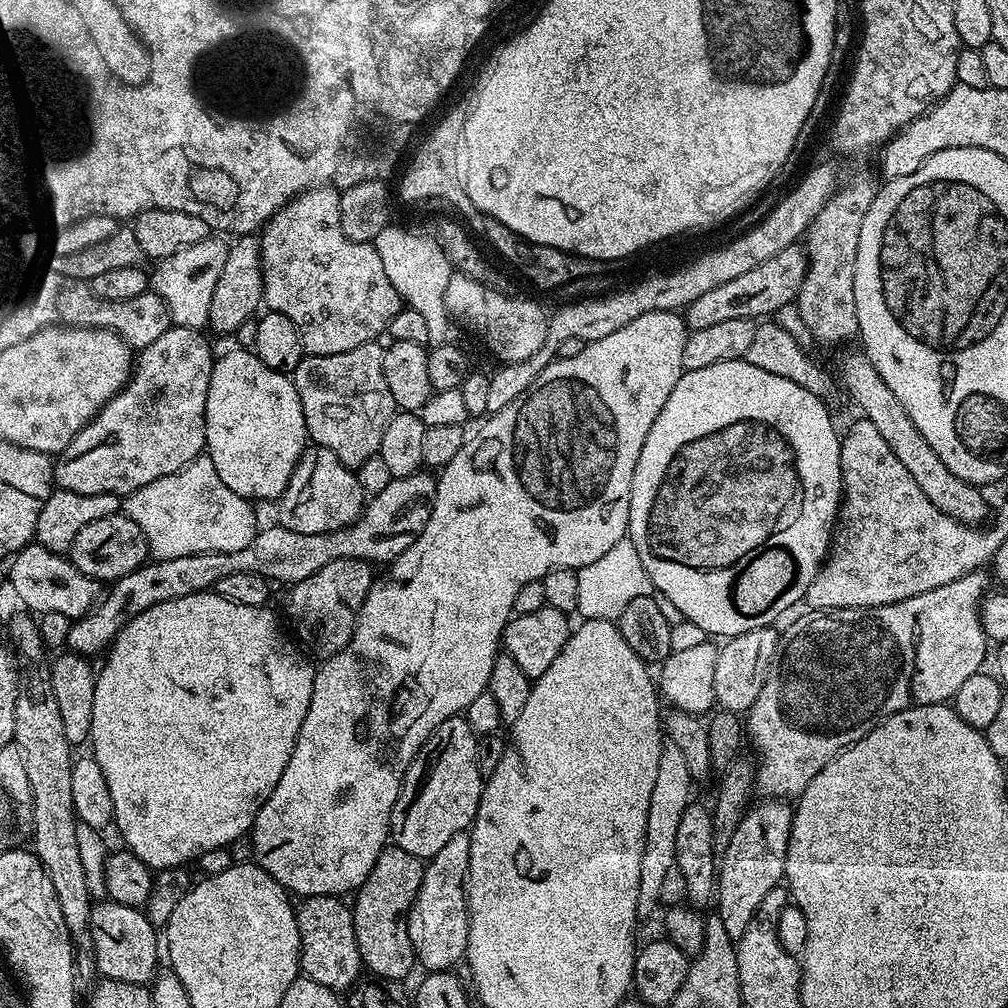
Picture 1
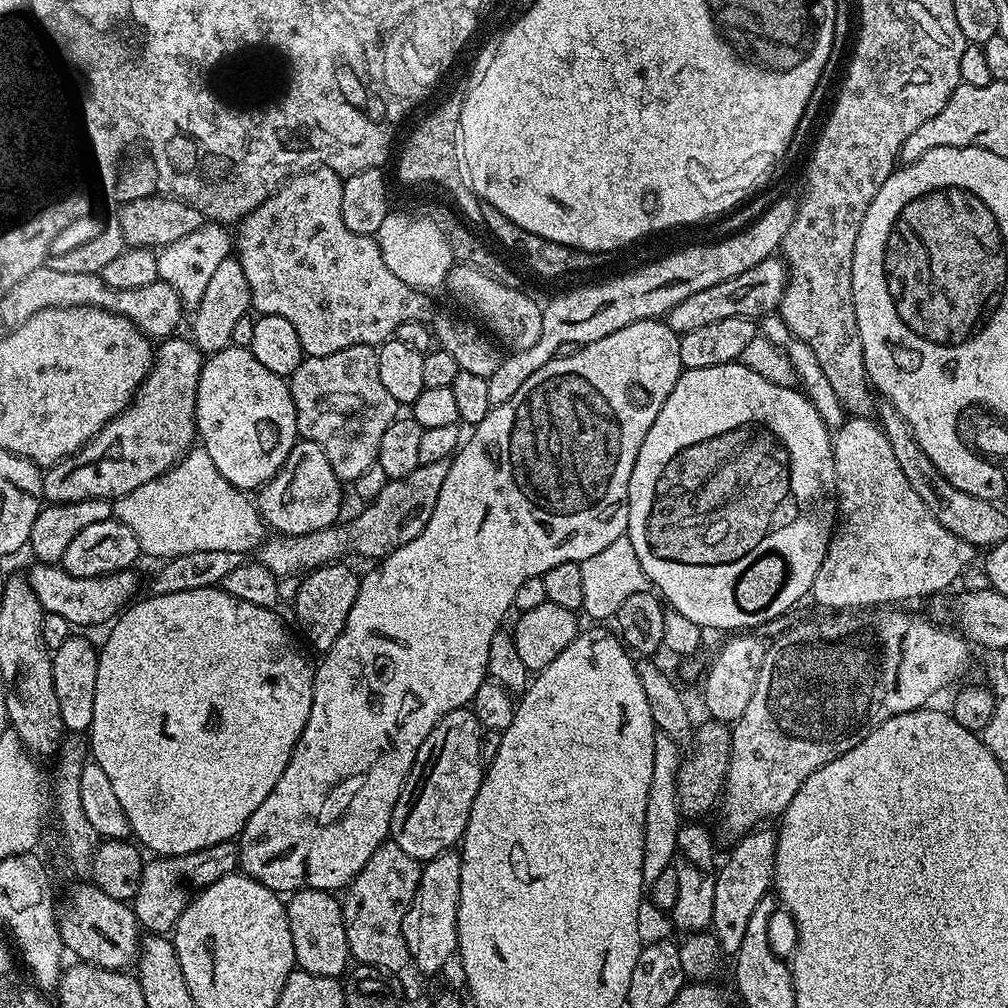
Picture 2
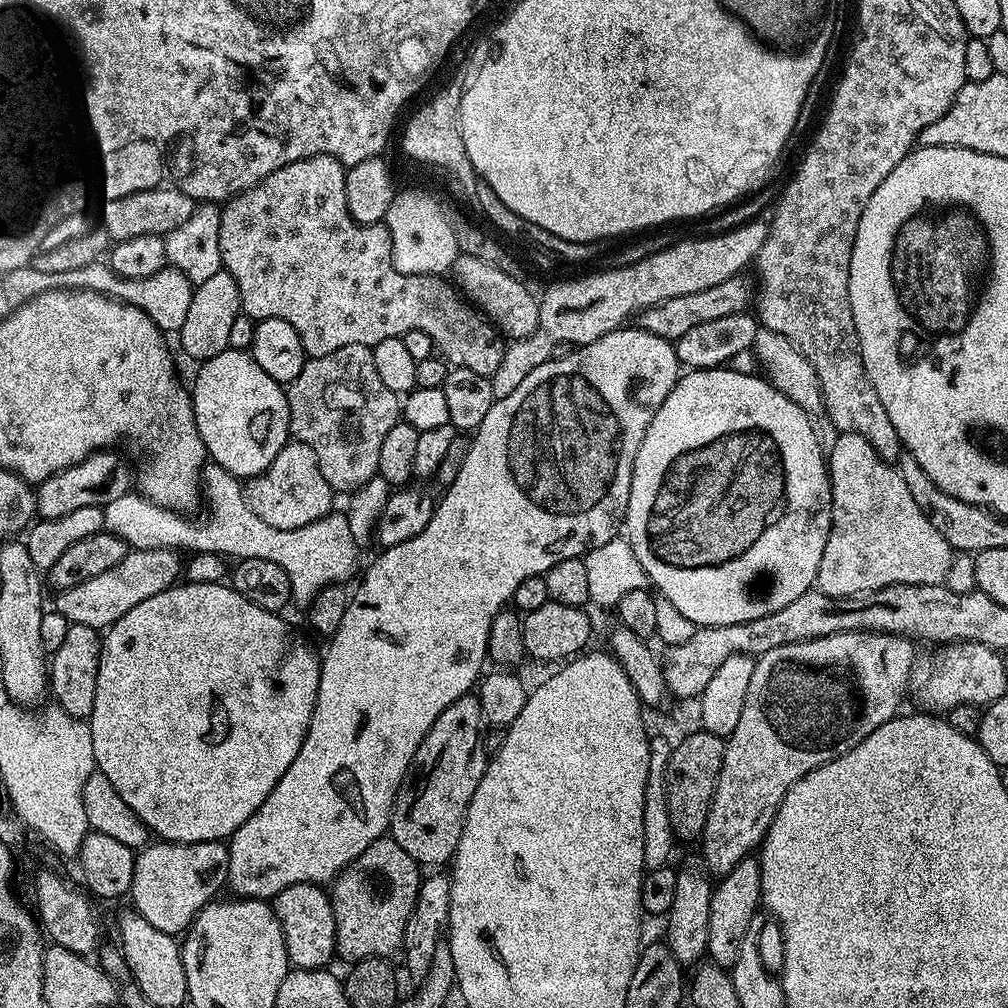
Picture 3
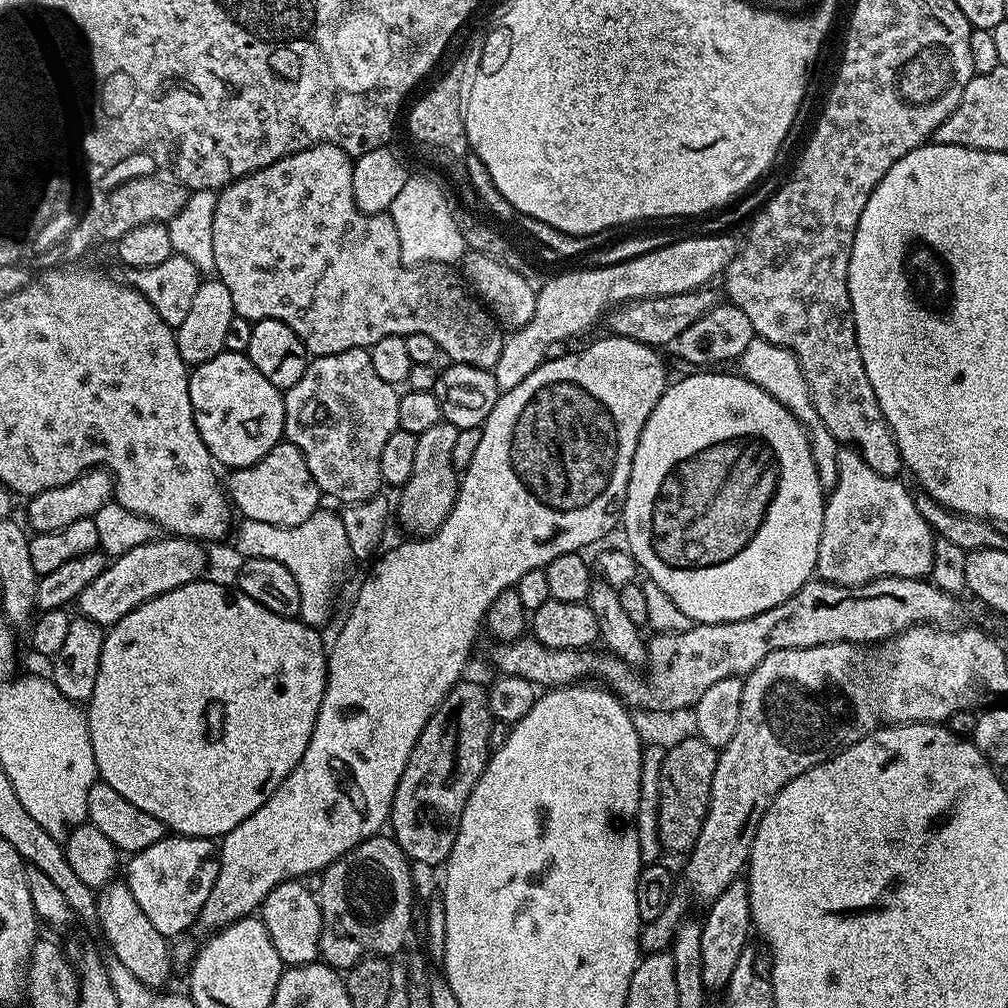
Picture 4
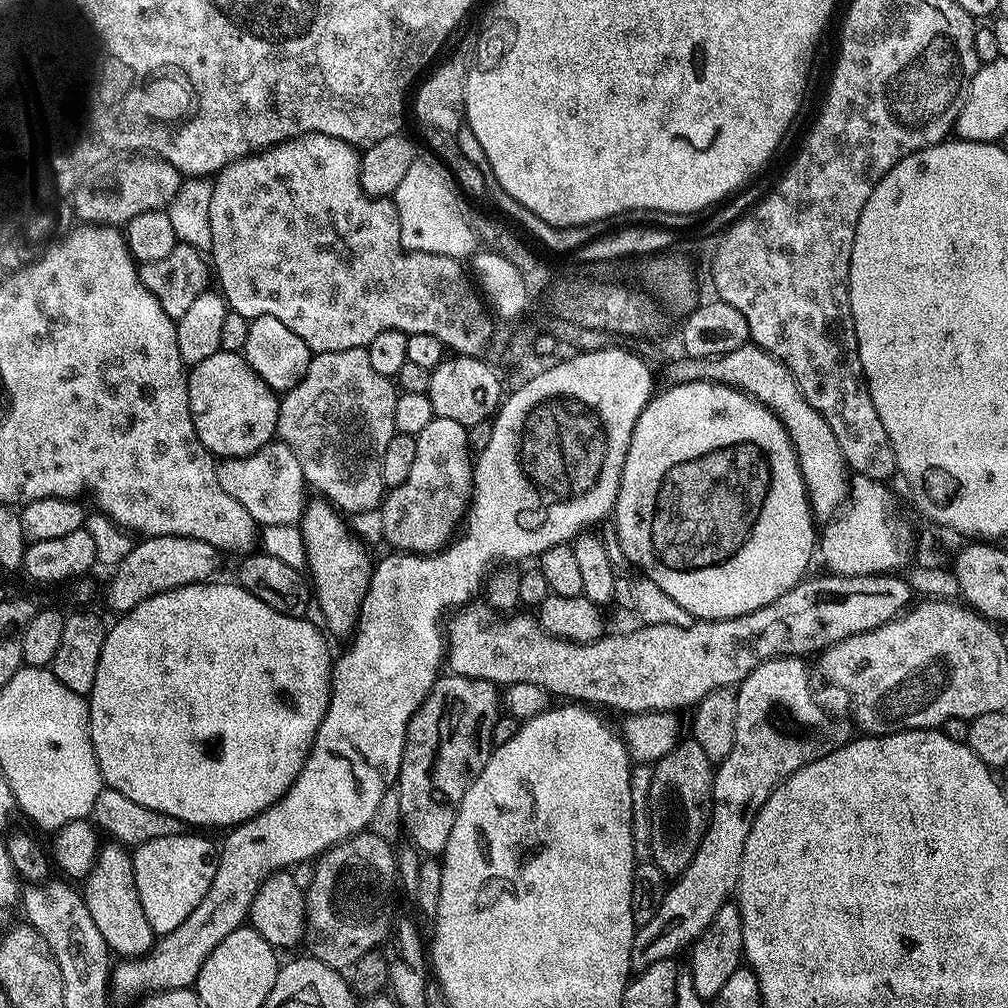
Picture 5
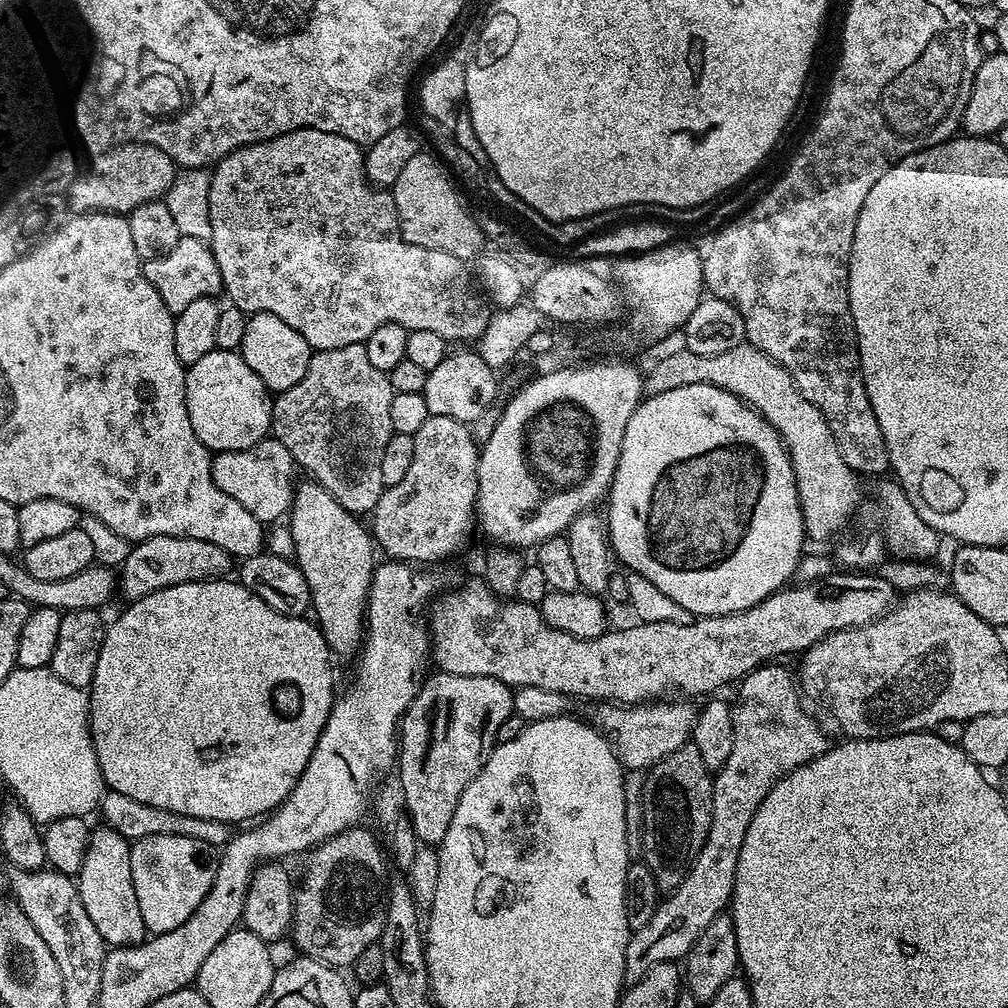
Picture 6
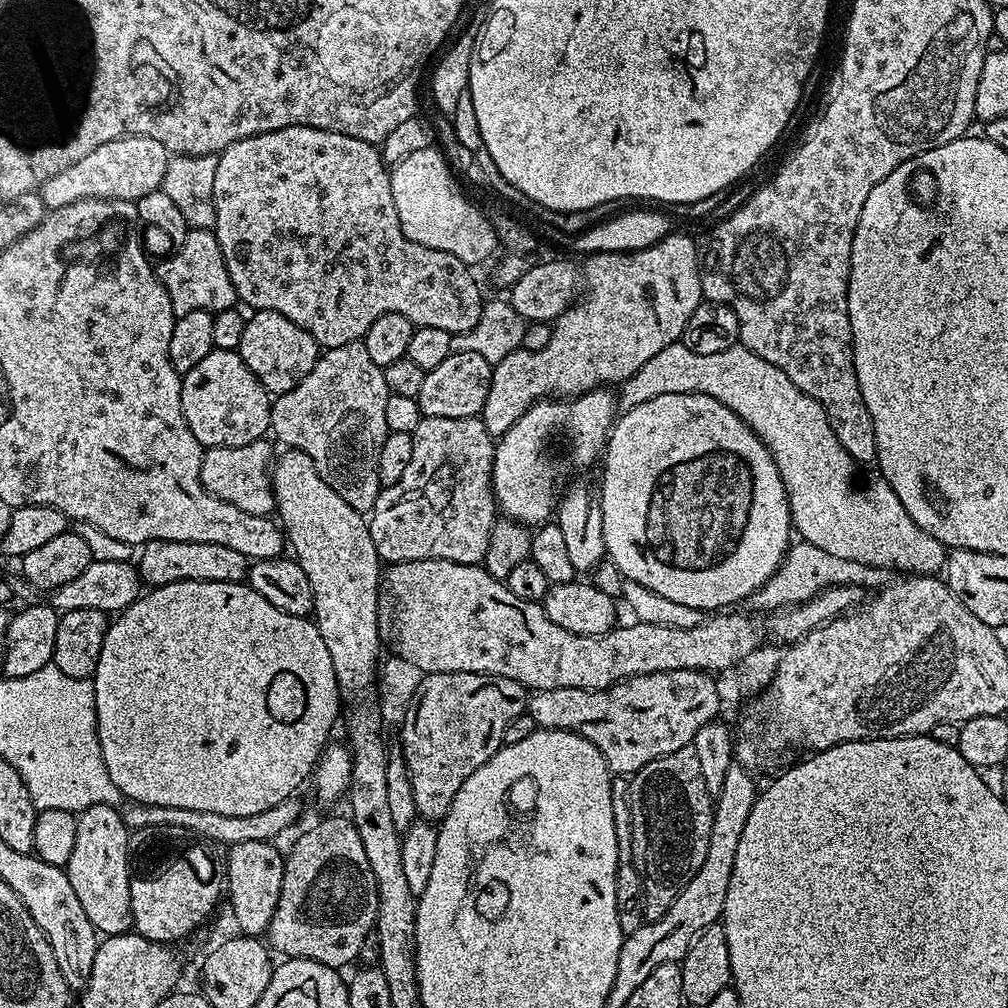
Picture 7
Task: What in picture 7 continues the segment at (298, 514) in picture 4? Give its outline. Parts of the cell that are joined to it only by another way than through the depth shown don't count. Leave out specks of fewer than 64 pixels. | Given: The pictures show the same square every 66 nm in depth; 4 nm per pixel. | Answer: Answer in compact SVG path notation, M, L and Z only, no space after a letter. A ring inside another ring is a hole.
M267 439L255 440L246 446L222 446L205 451L202 462L202 482L204 489L214 493L222 502L238 506L246 514L272 516L276 510L276 499L272 489L272 465L274 451Z

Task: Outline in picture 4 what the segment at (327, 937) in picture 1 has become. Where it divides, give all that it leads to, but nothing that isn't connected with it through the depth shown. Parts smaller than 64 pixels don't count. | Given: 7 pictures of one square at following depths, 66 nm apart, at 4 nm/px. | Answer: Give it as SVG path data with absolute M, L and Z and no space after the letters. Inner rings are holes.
M294 879L274 886L274 890L270 890L270 894L266 894L260 904L258 918L266 926L274 942L274 950L278 950L285 965L317 963L322 934L322 910L317 893L313 889L311 892L304 882Z

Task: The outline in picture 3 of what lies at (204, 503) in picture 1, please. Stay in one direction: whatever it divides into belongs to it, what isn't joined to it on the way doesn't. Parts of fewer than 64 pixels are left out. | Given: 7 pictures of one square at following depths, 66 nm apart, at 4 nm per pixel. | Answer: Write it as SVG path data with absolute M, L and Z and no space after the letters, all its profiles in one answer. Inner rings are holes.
M215 462L204 465L202 496L206 508L208 504L208 516L188 520L192 518L158 506L130 490L122 498L103 505L104 531L117 536L132 550L170 548L188 554L218 552L228 558L236 556L237 561L268 559L285 571L291 580L291 599L301 600L304 606L311 604L323 588L347 585L347 580L355 574L362 548L354 542L350 522L343 511L333 510L318 522L310 522L298 530L278 530L250 510L241 481Z

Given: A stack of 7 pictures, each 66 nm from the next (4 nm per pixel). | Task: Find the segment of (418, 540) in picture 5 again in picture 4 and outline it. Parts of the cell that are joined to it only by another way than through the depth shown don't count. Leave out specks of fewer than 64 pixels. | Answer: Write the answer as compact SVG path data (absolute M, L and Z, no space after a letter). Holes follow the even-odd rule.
M443 422L430 426L430 430L418 436L418 451L414 453L414 474L410 474L408 481L402 485L401 492L404 493L400 496L400 520L413 537L423 538L437 532L454 506L458 471L451 461L451 454L457 437L458 429L453 424Z

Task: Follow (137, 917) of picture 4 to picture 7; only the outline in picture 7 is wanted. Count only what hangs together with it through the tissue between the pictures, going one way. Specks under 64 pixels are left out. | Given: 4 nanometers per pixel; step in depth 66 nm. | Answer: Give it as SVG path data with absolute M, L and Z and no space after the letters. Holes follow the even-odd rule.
M95 804L77 815L76 825L78 835L74 837L74 851L70 853L70 862L66 865L74 895L101 937L129 931L132 928L128 869L130 830L124 825L121 809L110 804Z

